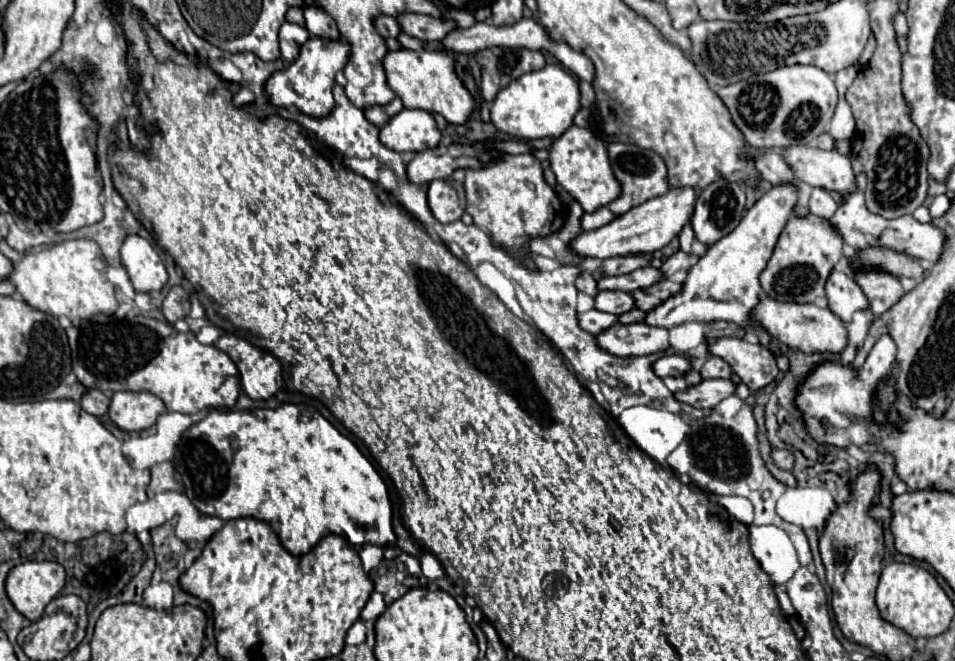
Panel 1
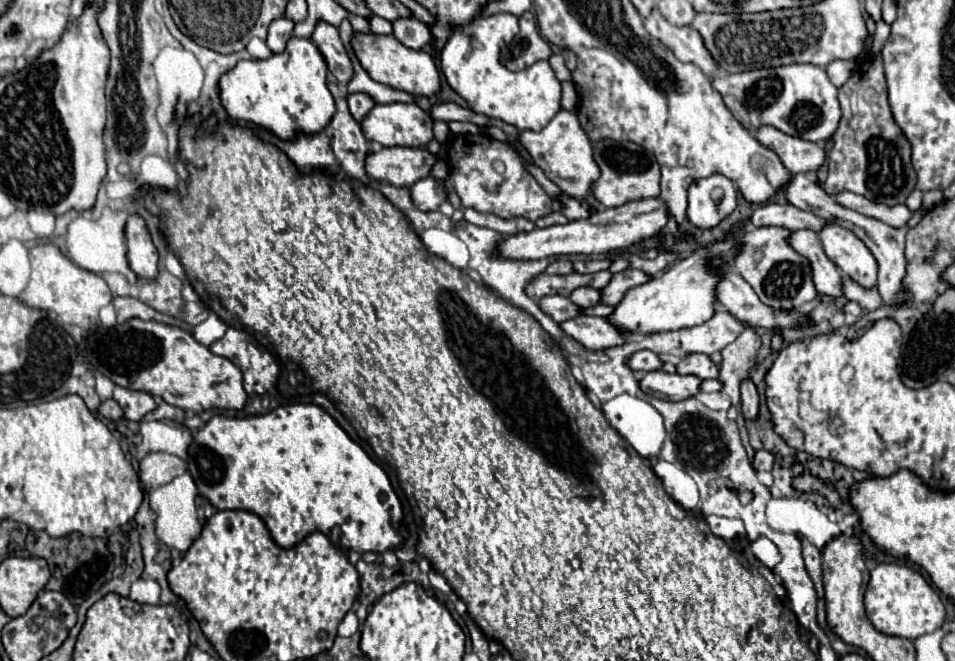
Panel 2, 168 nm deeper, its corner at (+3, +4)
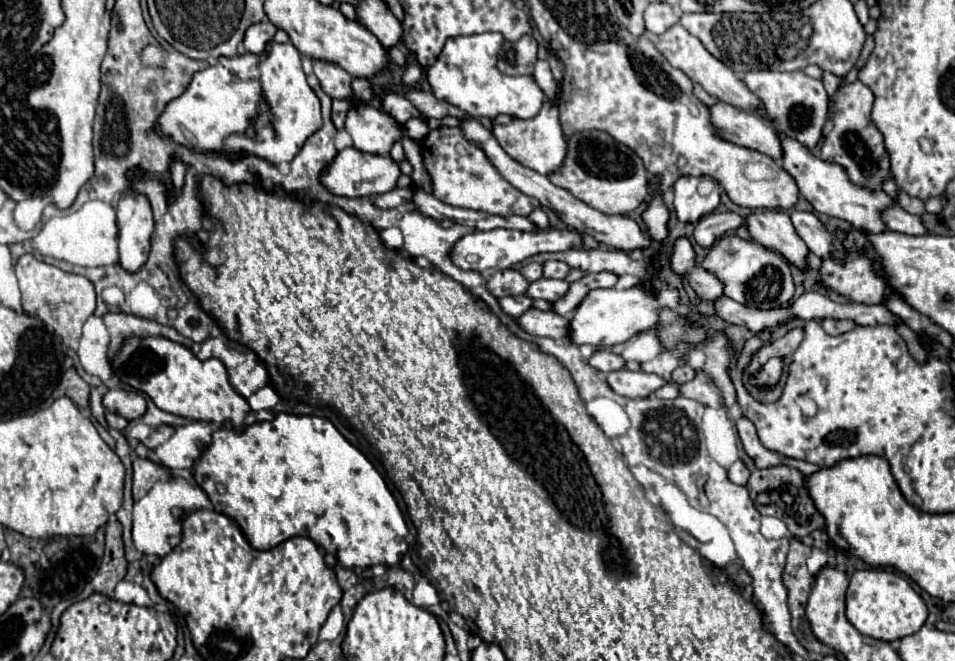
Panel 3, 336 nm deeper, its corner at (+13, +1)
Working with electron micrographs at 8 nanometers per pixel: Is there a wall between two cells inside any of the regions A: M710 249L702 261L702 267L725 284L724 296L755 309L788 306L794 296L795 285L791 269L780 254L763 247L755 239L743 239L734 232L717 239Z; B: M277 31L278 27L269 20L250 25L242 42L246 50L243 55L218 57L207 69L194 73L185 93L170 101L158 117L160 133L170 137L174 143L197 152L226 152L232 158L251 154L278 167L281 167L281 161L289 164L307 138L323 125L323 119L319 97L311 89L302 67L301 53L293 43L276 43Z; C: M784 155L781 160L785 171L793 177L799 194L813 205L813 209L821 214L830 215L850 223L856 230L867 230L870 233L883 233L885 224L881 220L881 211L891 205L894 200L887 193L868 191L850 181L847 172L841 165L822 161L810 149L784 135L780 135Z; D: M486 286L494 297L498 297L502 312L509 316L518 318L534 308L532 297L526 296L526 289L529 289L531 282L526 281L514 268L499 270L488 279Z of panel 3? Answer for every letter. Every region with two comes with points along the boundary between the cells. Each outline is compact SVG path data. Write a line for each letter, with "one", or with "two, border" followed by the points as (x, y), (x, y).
A: one
B: two, border (273, 41), (267, 45), (262, 54), (256, 55), (248, 51), (246, 52)
C: one
D: two, border (525, 295), (501, 296), (498, 298)

